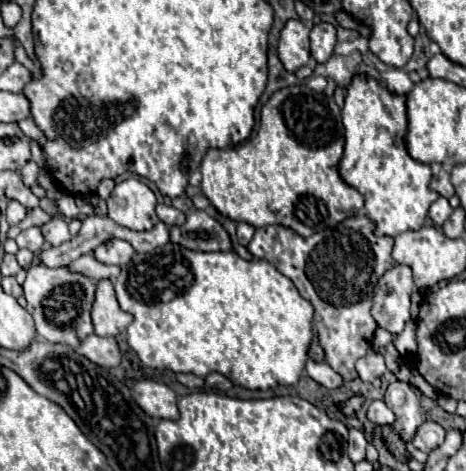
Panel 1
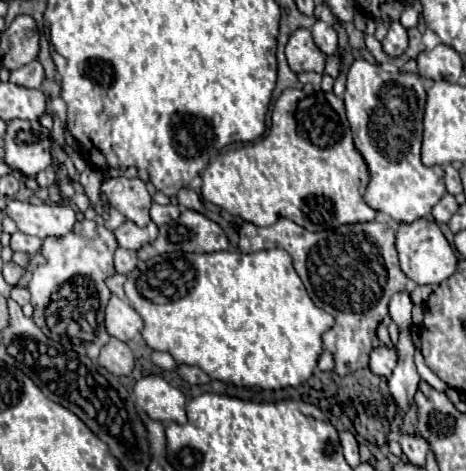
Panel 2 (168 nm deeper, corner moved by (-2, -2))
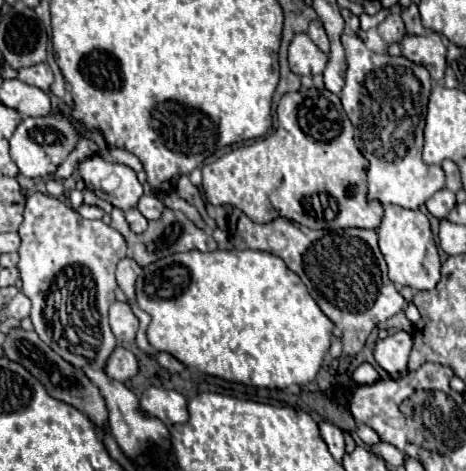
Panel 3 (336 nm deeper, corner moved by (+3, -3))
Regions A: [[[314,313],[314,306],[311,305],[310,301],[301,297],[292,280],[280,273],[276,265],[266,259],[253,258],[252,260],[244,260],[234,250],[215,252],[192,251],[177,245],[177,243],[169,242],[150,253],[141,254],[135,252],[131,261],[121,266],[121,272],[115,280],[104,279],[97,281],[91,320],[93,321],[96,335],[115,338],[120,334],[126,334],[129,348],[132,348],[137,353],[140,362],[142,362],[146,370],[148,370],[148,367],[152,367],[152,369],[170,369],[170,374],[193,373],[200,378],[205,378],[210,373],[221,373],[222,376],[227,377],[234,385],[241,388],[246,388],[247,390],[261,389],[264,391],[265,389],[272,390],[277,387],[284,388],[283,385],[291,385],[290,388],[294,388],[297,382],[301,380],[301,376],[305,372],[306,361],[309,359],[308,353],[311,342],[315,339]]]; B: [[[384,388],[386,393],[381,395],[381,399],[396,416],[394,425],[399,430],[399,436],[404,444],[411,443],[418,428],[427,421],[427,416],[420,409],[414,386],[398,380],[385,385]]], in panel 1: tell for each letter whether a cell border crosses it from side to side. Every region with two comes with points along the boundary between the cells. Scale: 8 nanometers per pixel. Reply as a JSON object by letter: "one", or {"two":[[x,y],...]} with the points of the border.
{"A":{"two":[[112,281],[118,304],[133,316],[131,322],[126,327],[126,333]]},"B":"one"}

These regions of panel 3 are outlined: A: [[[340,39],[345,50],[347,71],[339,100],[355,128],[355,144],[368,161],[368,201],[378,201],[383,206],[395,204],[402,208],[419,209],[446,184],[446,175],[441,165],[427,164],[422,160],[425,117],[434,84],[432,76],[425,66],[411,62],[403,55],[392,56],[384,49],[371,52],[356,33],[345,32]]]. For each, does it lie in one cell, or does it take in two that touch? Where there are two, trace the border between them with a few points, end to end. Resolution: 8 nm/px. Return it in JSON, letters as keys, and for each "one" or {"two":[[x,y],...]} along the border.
{"A":"one"}

